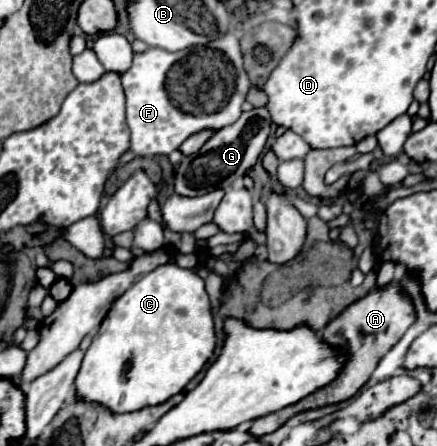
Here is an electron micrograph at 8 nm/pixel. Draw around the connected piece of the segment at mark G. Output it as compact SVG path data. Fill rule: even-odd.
M254 108L250 112L242 112L242 116L220 130L216 130L210 140L200 148L198 154L184 156L174 170L174 190L180 196L188 196L192 190L210 192L216 188L230 188L238 178L242 178L258 160L260 152L270 134L270 114L266 108Z

